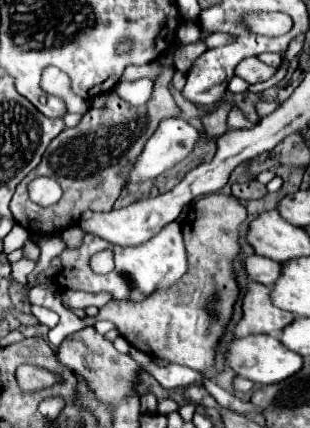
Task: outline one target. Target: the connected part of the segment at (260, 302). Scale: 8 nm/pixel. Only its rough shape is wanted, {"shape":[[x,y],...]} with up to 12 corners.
{"shape":[[251,281],[235,337],[279,337],[293,313],[271,303],[271,289]]}

